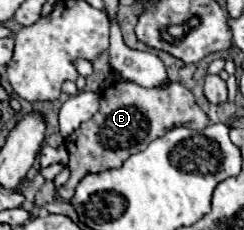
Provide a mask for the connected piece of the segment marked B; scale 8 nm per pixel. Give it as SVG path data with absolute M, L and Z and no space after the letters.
M115 81L109 85L101 95L99 111L77 131L73 131L65 139L65 147L73 153L69 155L69 181L57 189L57 193L69 201L75 193L77 183L87 173L105 171L111 167L121 167L127 157L137 151L143 151L153 139L161 137L165 131L185 125L189 129L205 129L205 113L195 103L189 89L181 83L169 83L167 87L153 87L145 89L141 85L133 85L129 81Z

